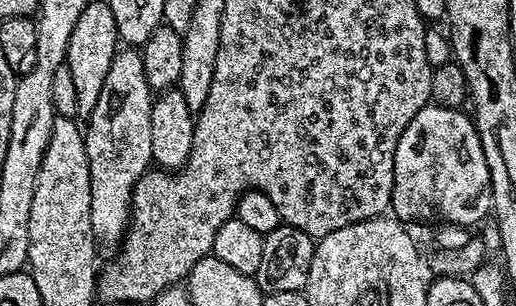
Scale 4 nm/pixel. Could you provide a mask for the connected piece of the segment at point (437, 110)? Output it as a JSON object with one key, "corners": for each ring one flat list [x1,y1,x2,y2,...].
{"corners":[[429,105,406,125,398,145,394,149,394,189,390,211,401,221,408,219,444,219,448,225,468,225,468,222,484,219,490,212,492,178,488,176,486,153,482,153,482,141,476,132,471,114,454,107]]}

